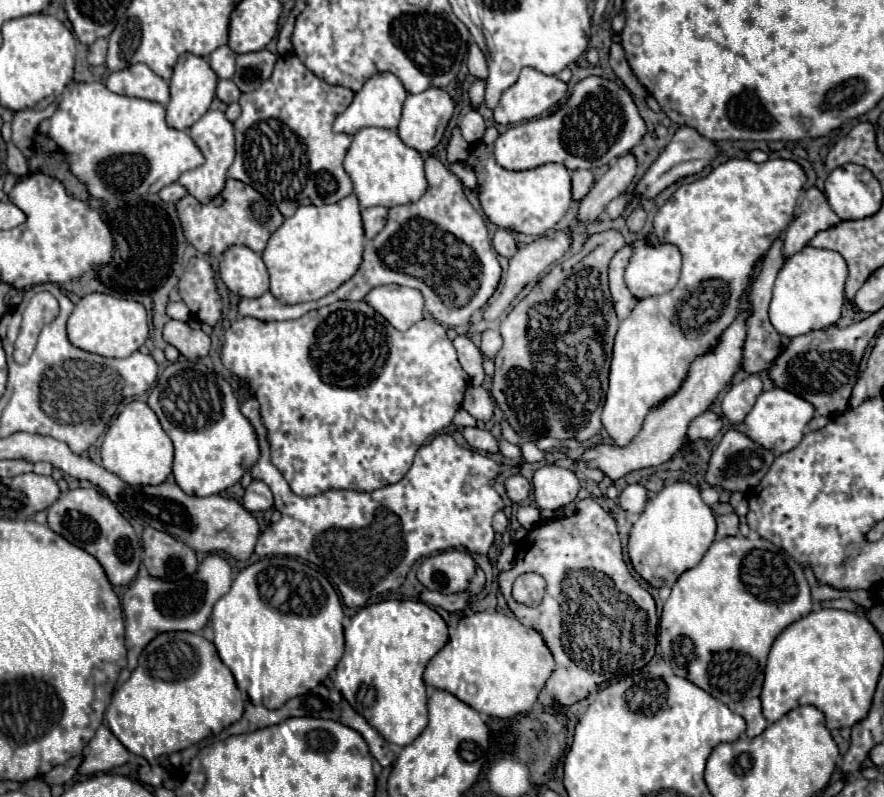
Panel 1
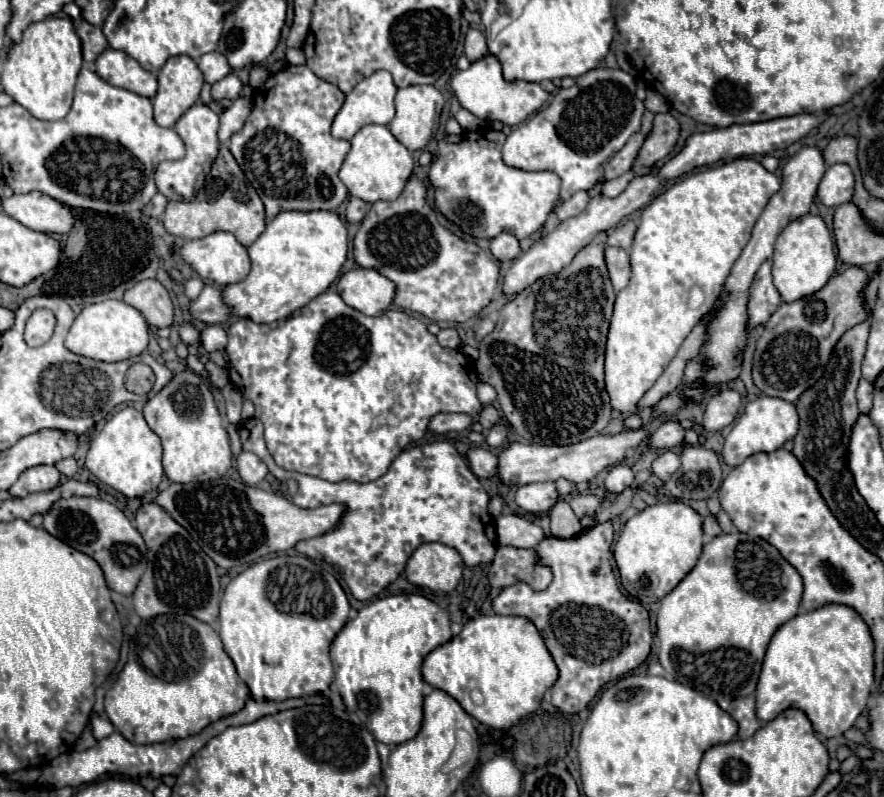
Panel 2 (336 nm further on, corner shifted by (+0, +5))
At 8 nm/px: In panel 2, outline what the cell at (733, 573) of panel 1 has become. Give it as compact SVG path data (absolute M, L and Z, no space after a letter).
M746 533L718 535L704 545L694 569L660 601L656 619L660 663L672 681L684 683L714 701L754 695L768 641L782 623L798 613L800 599L802 577L776 547Z

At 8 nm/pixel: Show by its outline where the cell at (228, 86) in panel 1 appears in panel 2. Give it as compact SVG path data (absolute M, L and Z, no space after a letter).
M236 73L224 77L222 81L214 83L212 85L212 97L216 101L222 101L222 103L228 103L228 101L234 101L236 97L240 97L242 93L242 81L236 77Z

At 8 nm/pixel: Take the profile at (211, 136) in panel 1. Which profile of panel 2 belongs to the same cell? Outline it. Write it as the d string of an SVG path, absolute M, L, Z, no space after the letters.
M192 105L174 125L174 131L182 137L186 145L186 157L180 161L166 161L162 167L156 169L156 187L160 193L164 193L168 199L184 199L190 201L194 197L196 179L202 171L208 171L208 167L214 163L220 151L220 139L218 139L218 113L214 113L208 105Z

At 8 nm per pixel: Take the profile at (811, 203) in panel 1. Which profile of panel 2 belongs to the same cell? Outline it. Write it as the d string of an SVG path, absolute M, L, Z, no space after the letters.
M766 259L756 277L754 283L750 287L750 301L748 301L748 325L750 329L754 329L758 323L766 323L772 315L772 311L776 311L776 307L782 305L780 293L776 291L774 283L772 283L772 259Z

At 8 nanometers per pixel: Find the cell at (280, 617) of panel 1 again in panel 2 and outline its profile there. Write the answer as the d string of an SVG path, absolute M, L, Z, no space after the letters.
M278 555L252 563L248 569L238 573L224 589L220 601L220 639L236 665L236 673L238 671L240 679L244 681L238 677L236 713L244 707L249 697L248 687L252 699L256 701L286 701L328 690L334 679L328 649L336 633L348 621L348 611L348 597L338 579L308 557Z

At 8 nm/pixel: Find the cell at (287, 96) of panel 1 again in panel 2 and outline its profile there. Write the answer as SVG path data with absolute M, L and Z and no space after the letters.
M288 65L270 75L268 81L254 91L252 101L252 113L246 119L244 127L230 137L228 149L238 161L246 179L258 191L266 207L266 217L272 219L280 211L336 211L338 205L348 199L348 189L340 181L338 171L350 151L350 143L344 139L334 139L330 127L344 103L344 93L336 85L318 79L306 65Z

